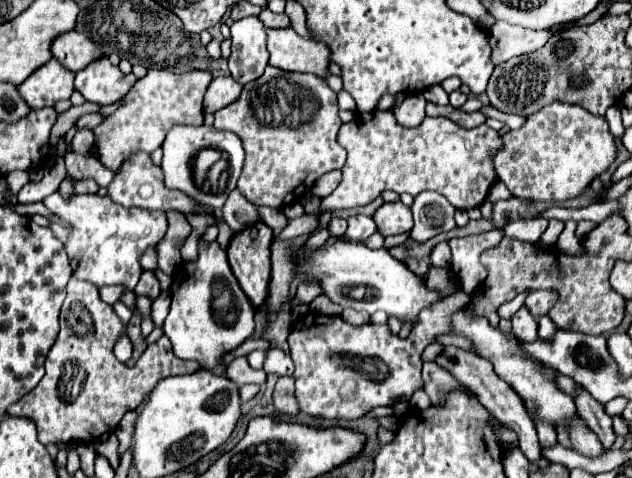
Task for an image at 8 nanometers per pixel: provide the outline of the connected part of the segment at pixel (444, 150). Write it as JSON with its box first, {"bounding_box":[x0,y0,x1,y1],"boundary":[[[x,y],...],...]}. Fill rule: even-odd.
{"bounding_box":[321,111,503,213],"boundary":[[[393,111],[357,113],[353,121],[341,125],[337,141],[347,151],[347,163],[341,169],[343,171],[341,185],[329,197],[325,197],[321,201],[321,213],[323,211],[337,211],[337,207],[349,209],[349,207],[369,205],[371,201],[381,197],[383,191],[395,191],[395,189],[439,191],[441,195],[445,195],[449,199],[449,203],[455,209],[461,209],[461,211],[479,207],[487,199],[491,185],[497,181],[493,157],[503,147],[501,135],[487,125],[481,125],[475,129],[463,129],[445,117],[425,117],[425,121],[419,127],[407,129],[395,121]],[[331,199],[335,199],[337,203],[333,205]]]}

